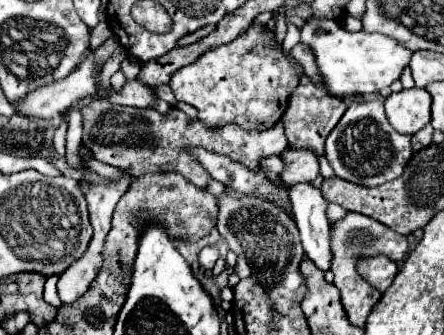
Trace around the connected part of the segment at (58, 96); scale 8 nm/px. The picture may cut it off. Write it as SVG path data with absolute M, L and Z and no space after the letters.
M90 49L84 61L68 77L28 93L20 105L20 111L40 115L44 119L52 119L70 111L72 105L76 105L80 99L98 93L96 77L102 65L104 63L96 59L96 49Z

